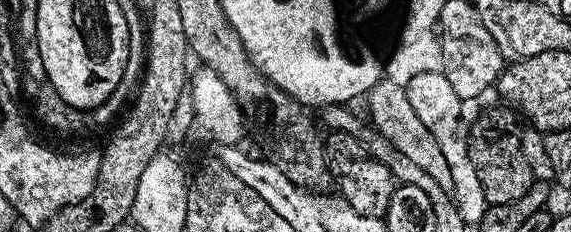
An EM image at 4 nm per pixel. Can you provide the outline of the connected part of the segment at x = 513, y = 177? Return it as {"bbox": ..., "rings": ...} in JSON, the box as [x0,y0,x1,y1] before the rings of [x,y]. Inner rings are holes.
{"bbox":[468,105,536,206],"rings":[[[501,105],[484,111],[468,126],[472,168],[476,168],[476,180],[480,180],[480,188],[484,188],[486,193],[487,206],[512,204],[520,200],[520,196],[527,194],[536,182],[532,168],[524,157],[523,123],[509,105]]]}

